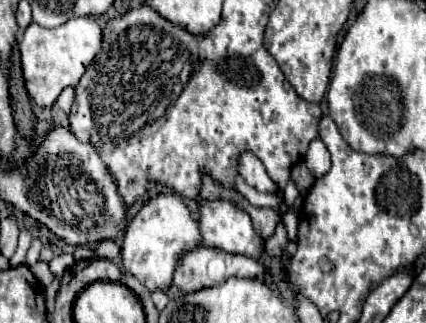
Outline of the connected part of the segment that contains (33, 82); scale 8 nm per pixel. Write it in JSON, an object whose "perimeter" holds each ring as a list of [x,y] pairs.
{"perimeter":[[[92,17],[70,19],[54,29],[46,29],[40,27],[38,23],[30,23],[22,35],[22,41],[18,43],[24,83],[30,99],[36,105],[46,107],[58,99],[64,87],[68,85],[74,87],[84,75],[90,61],[98,55],[100,41],[102,41],[100,25]]]}

